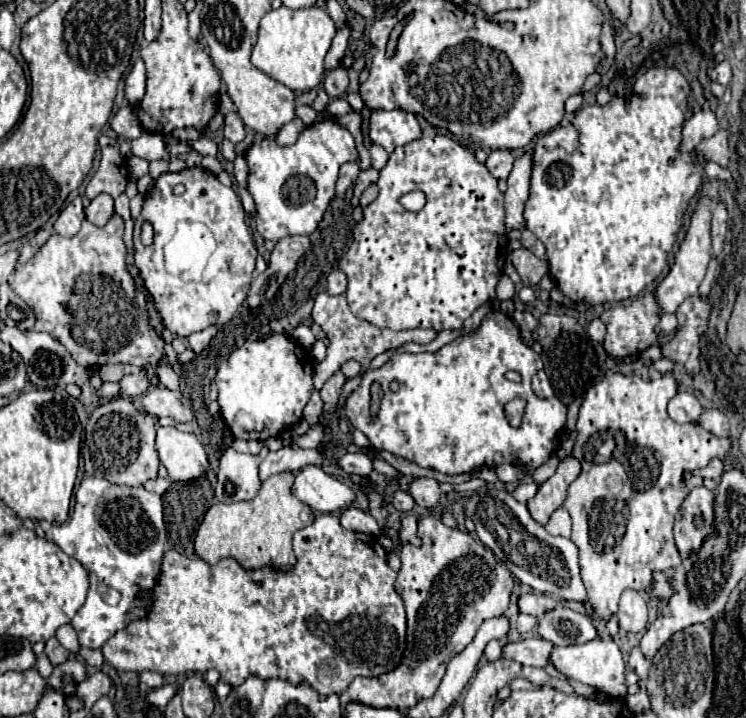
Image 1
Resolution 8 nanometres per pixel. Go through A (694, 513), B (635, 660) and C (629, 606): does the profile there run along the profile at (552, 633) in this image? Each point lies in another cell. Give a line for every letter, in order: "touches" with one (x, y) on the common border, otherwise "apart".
A: apart
B: apart
C: apart

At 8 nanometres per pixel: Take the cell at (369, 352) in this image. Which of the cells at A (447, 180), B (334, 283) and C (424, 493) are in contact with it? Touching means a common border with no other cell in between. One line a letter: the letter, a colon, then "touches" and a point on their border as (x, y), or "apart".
A: touches (380, 326)
B: touches (333, 294)
C: apart

